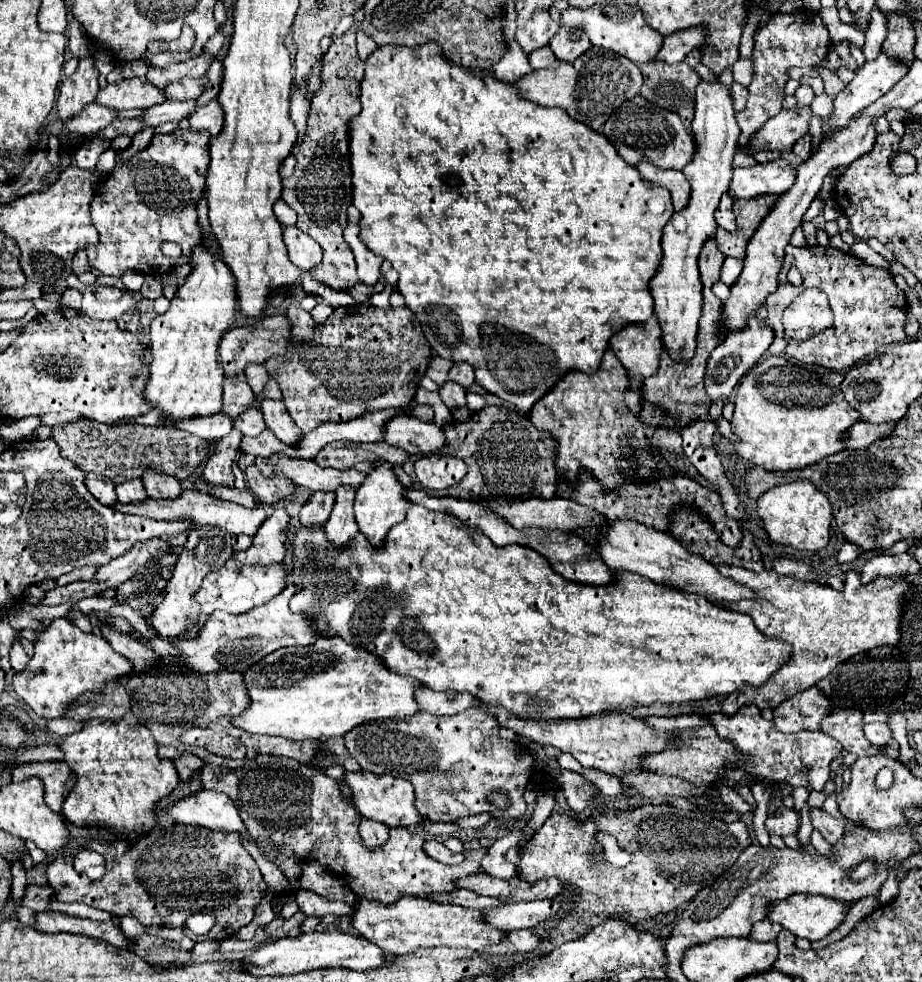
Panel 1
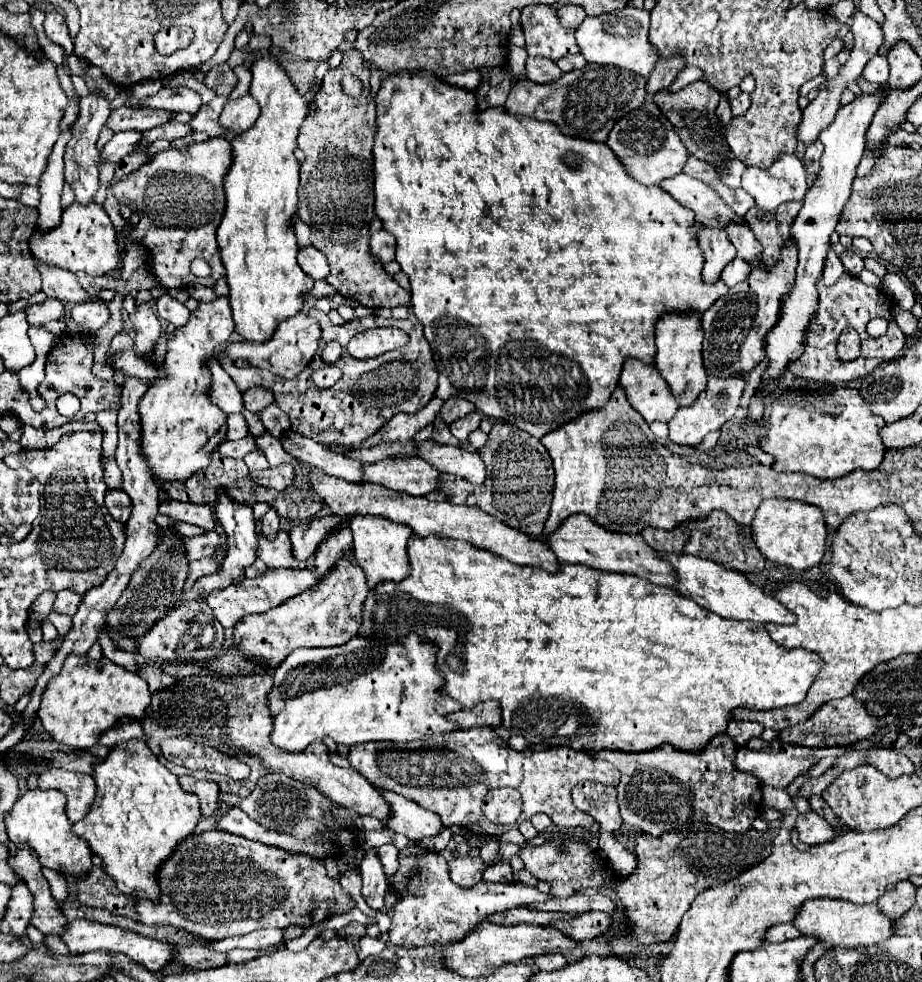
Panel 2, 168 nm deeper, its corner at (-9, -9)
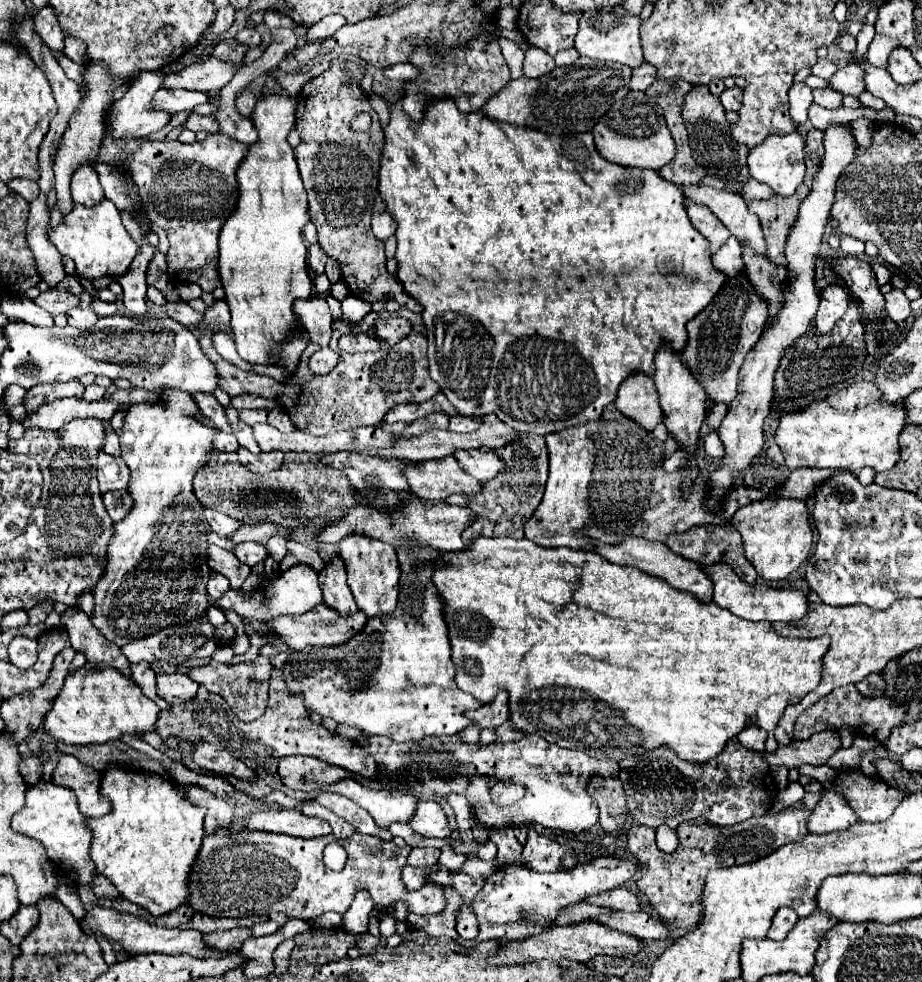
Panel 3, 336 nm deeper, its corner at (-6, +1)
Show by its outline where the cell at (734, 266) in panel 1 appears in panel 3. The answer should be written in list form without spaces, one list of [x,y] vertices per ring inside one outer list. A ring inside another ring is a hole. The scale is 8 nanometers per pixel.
[[[730,236],[730,238],[724,242],[724,246],[712,256],[712,262],[714,262],[714,266],[716,266],[720,272],[724,272],[726,276],[730,276],[730,278],[738,276],[738,274],[740,274],[740,268],[744,268],[740,242],[738,242],[734,236]]]

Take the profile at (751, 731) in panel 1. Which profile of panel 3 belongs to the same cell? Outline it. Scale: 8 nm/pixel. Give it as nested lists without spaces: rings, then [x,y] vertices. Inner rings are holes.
[[[746,728],[744,732],[740,732],[740,744],[744,744],[746,748],[752,748],[754,744],[758,744],[758,746],[762,746],[764,744],[764,740],[766,740],[766,732],[764,730],[760,730],[760,728]]]

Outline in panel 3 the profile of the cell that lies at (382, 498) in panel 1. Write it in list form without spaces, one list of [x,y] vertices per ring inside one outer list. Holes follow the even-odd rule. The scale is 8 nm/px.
[[[352,534],[340,542],[340,558],[346,566],[348,586],[354,594],[358,610],[362,610],[366,618],[392,614],[398,602],[398,578],[400,578],[400,568],[394,548],[380,540]]]

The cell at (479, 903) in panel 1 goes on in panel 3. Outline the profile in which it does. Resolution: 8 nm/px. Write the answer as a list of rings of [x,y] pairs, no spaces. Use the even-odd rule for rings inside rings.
[[[584,902],[584,904],[576,904],[572,908],[564,908],[564,912],[560,912],[560,916],[556,918],[556,924],[562,924],[562,926],[580,924],[580,922],[592,920],[592,918],[596,918],[600,914],[610,914],[610,910]]]

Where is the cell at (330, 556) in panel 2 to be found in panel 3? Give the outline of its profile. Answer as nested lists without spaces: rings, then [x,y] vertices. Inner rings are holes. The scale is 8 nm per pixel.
[[[332,558],[330,564],[318,576],[320,588],[324,592],[324,604],[336,610],[340,616],[352,616],[352,612],[356,612],[358,608],[346,584],[346,572],[344,564],[340,564],[340,558]]]

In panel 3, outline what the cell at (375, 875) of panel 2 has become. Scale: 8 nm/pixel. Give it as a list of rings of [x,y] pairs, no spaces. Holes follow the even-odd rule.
[[[358,892],[352,906],[342,914],[342,928],[348,934],[360,936],[368,932],[368,914],[372,912],[372,900],[368,900],[368,892]]]

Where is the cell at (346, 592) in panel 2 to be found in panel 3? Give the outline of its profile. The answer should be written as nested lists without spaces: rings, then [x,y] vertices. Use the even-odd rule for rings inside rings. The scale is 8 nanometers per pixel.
[[[320,604],[320,608],[314,608],[312,612],[306,612],[304,616],[280,616],[280,618],[268,622],[268,628],[274,630],[280,636],[280,640],[286,646],[290,646],[292,650],[304,650],[304,648],[310,648],[310,646],[326,648],[326,646],[346,644],[350,638],[354,638],[356,634],[362,632],[366,622],[368,622],[368,618],[360,610],[354,616],[338,618],[338,616],[334,616],[334,612],[328,612],[328,608],[324,608]]]

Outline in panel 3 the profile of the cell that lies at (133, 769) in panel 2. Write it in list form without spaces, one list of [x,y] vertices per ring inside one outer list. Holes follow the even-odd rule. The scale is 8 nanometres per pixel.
[[[110,768],[100,786],[100,794],[112,802],[112,814],[88,820],[92,830],[90,858],[98,874],[106,876],[124,900],[160,918],[188,904],[190,870],[202,846],[206,812],[190,804],[182,788],[170,780],[118,770]]]

